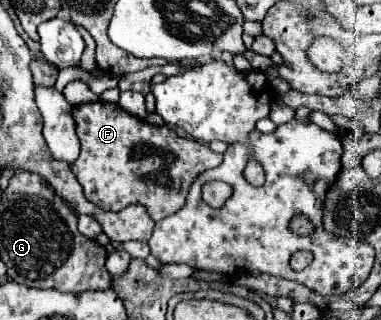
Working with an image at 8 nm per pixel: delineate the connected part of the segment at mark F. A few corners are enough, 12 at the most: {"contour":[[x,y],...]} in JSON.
{"contour":[[117,103],[75,105],[71,169],[103,211],[181,209],[223,161]]}

